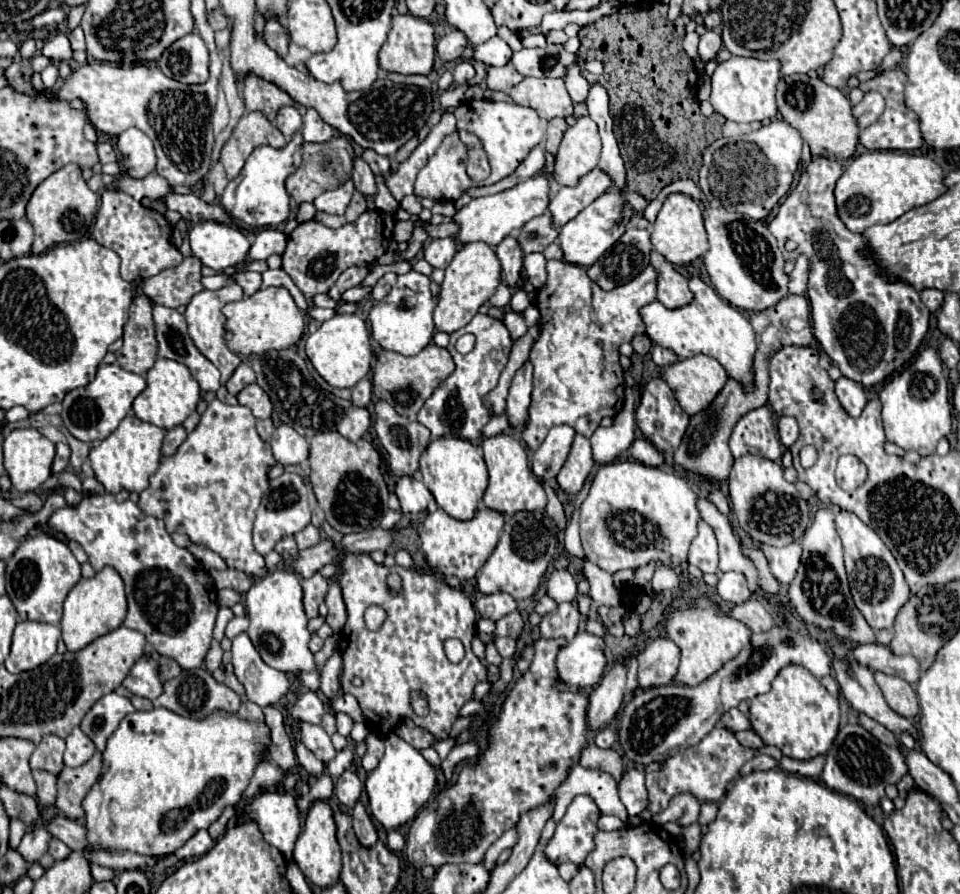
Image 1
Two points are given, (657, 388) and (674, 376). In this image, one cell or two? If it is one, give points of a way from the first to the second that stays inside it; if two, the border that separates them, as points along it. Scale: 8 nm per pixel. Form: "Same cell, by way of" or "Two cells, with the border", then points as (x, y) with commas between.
Two cells, with the border (661, 375), (670, 386), (670, 389), (674, 390), (678, 405), (691, 416)

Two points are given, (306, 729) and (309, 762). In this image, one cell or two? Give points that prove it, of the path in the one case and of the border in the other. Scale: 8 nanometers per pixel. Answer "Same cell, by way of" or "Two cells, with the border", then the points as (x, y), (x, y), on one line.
Two cells, with the border (298, 739), (302, 741), (302, 743), (312, 753), (314, 753), (314, 755), (318, 759), (321, 759), (322, 761), (324, 761), (324, 763), (327, 764)

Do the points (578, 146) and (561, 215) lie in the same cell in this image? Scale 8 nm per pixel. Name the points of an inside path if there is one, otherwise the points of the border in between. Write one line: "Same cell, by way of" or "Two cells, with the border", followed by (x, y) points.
Two cells, with the border (558, 186), (573, 187), (578, 184), (578, 181), (583, 176), (586, 176), (586, 173), (589, 173), (598, 166)

